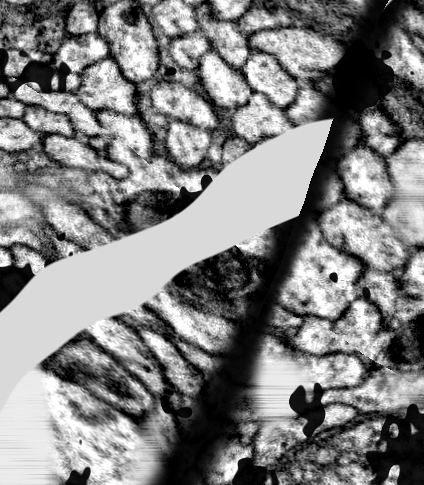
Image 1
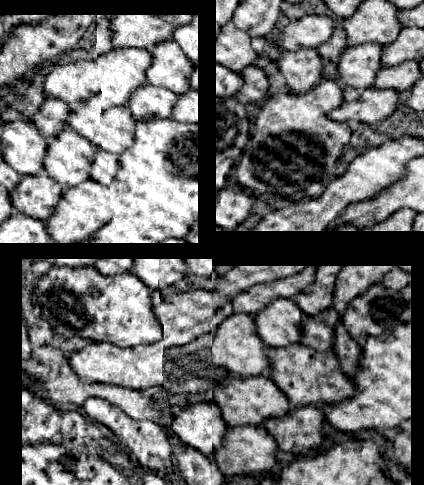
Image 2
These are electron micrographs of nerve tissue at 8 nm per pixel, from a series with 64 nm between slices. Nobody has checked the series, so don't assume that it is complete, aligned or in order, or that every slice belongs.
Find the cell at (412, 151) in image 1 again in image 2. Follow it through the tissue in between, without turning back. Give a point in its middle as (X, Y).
(24, 150)

